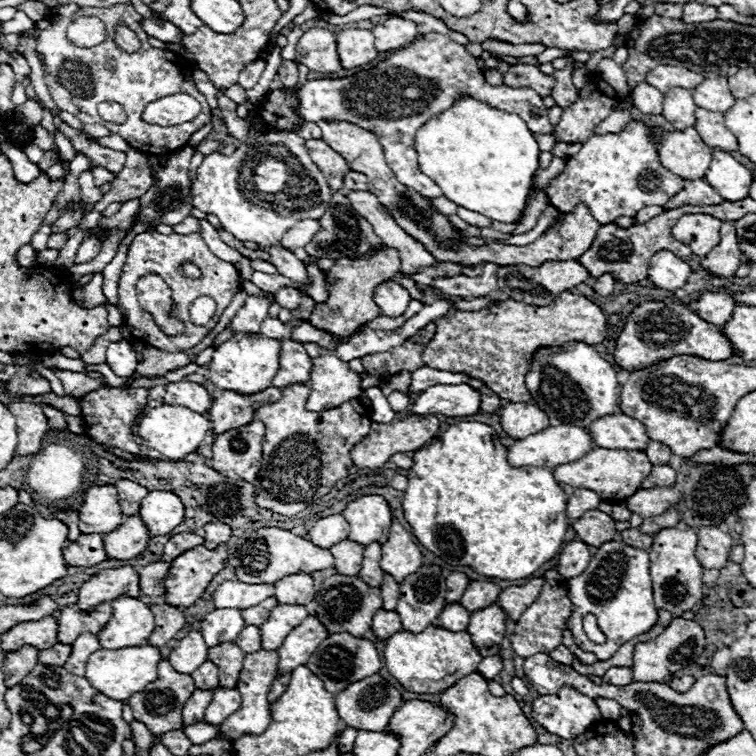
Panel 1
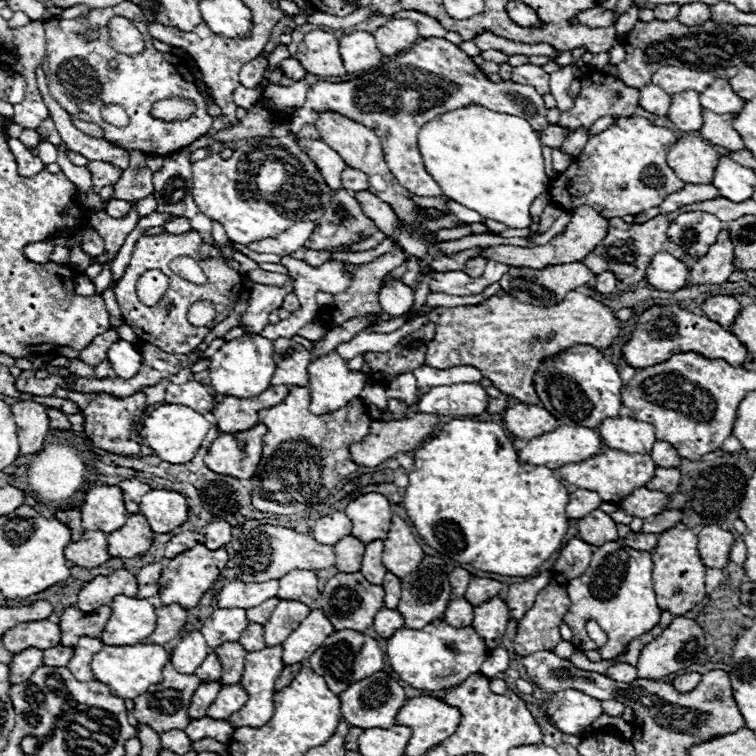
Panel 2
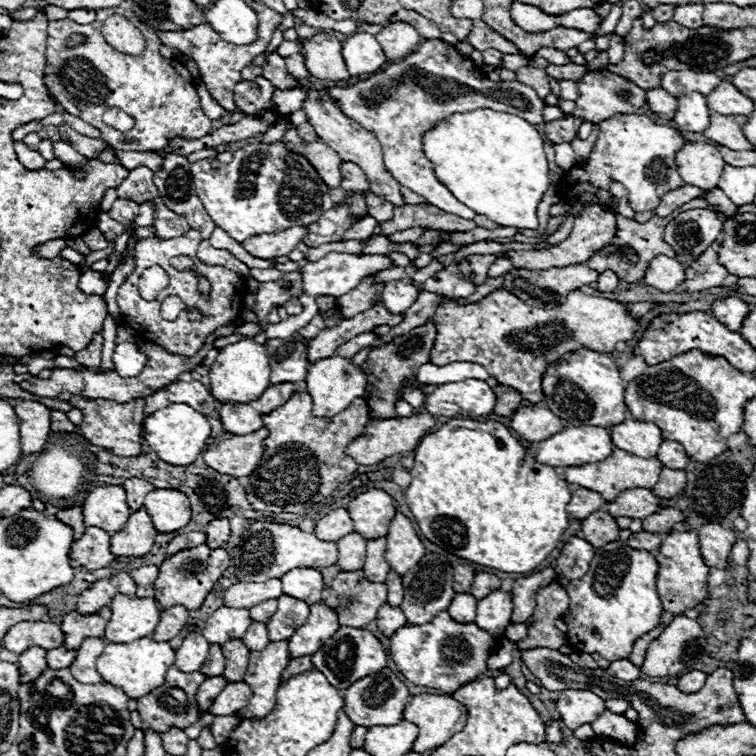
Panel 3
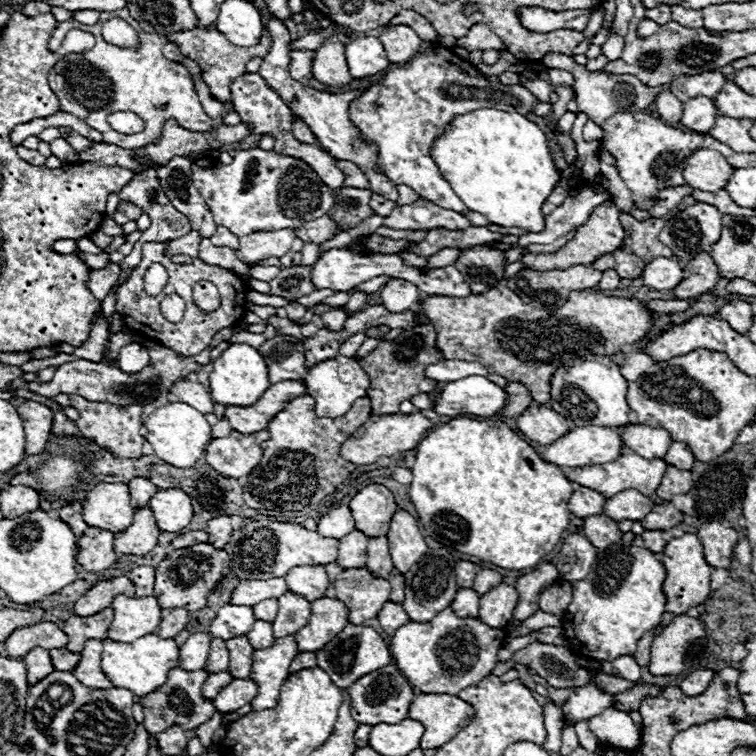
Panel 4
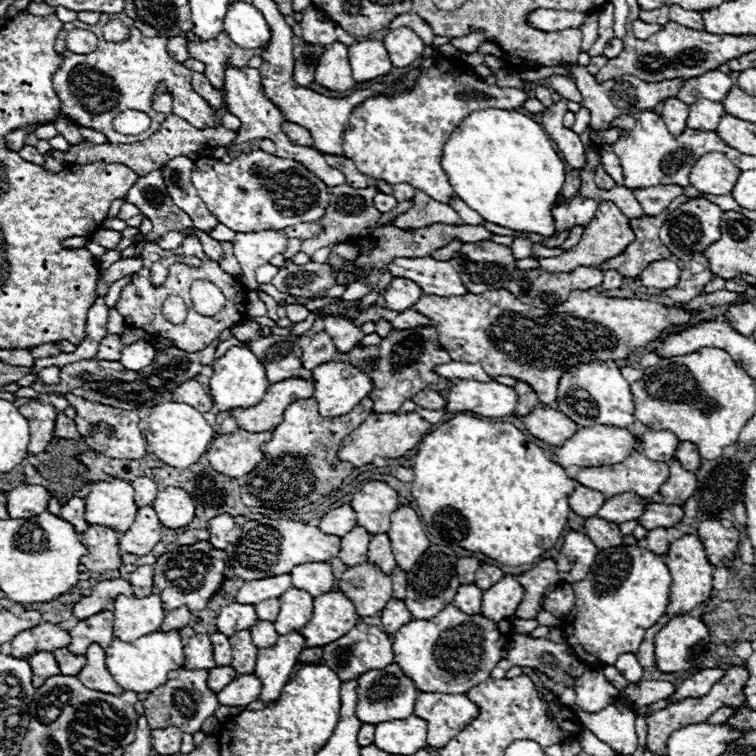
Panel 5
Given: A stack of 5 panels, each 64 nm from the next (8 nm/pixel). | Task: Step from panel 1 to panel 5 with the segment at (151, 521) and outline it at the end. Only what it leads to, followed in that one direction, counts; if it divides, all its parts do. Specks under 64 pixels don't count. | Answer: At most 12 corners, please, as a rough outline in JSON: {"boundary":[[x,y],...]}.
{"boundary":[[162,488],[152,502],[164,528],[194,520],[182,488]]}

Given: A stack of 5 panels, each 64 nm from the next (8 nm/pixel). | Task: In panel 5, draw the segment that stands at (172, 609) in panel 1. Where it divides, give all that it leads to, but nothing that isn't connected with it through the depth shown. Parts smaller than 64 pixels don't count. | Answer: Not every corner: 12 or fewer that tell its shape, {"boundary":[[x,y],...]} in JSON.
{"boundary":[[188,608],[168,610],[162,632],[182,630],[190,622]]}

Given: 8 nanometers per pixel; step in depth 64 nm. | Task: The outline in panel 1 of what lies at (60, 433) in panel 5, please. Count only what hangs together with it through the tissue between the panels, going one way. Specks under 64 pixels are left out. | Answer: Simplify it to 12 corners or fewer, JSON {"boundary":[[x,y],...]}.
{"boundary":[[42,406],[52,430],[66,430],[64,412]]}

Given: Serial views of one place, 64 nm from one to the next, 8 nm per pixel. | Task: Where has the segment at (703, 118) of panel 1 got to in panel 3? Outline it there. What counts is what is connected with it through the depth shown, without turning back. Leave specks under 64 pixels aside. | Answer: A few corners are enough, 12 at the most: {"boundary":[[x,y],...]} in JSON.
{"boundary":[[712,112],[704,136],[730,150],[754,150],[736,116]]}

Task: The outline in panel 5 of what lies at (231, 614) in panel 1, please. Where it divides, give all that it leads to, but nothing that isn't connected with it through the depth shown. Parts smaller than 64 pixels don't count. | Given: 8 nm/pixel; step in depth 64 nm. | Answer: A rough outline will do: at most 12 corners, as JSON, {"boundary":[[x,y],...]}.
{"boundary":[[228,604],[216,618],[216,632],[234,636],[258,622],[252,604]]}

